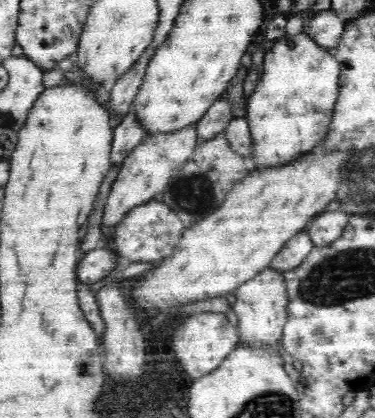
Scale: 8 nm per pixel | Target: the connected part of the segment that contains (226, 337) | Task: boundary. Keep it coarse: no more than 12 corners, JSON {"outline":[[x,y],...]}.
{"outline":[[226,313],[188,317],[172,351],[193,381],[239,343]]}

